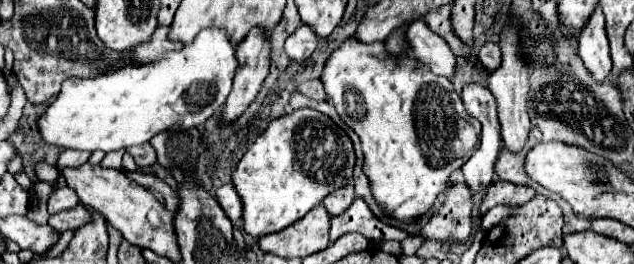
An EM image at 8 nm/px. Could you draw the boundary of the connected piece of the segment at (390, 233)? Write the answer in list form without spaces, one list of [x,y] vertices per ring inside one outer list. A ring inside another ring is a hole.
[[[355,197],[351,207],[345,209],[341,215],[331,217],[331,243],[349,231],[363,233],[363,237],[367,237],[369,241],[403,241],[407,237],[405,231],[381,223],[359,197]]]

